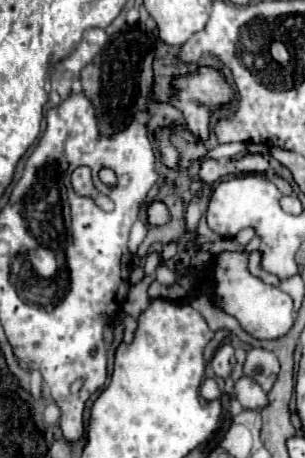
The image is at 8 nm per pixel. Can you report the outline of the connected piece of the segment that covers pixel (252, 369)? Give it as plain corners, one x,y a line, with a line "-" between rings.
251,349
247,353
243,373
247,377
255,379
263,387
263,391
271,391
271,387
277,379
277,373
279,373
279,361
271,351

